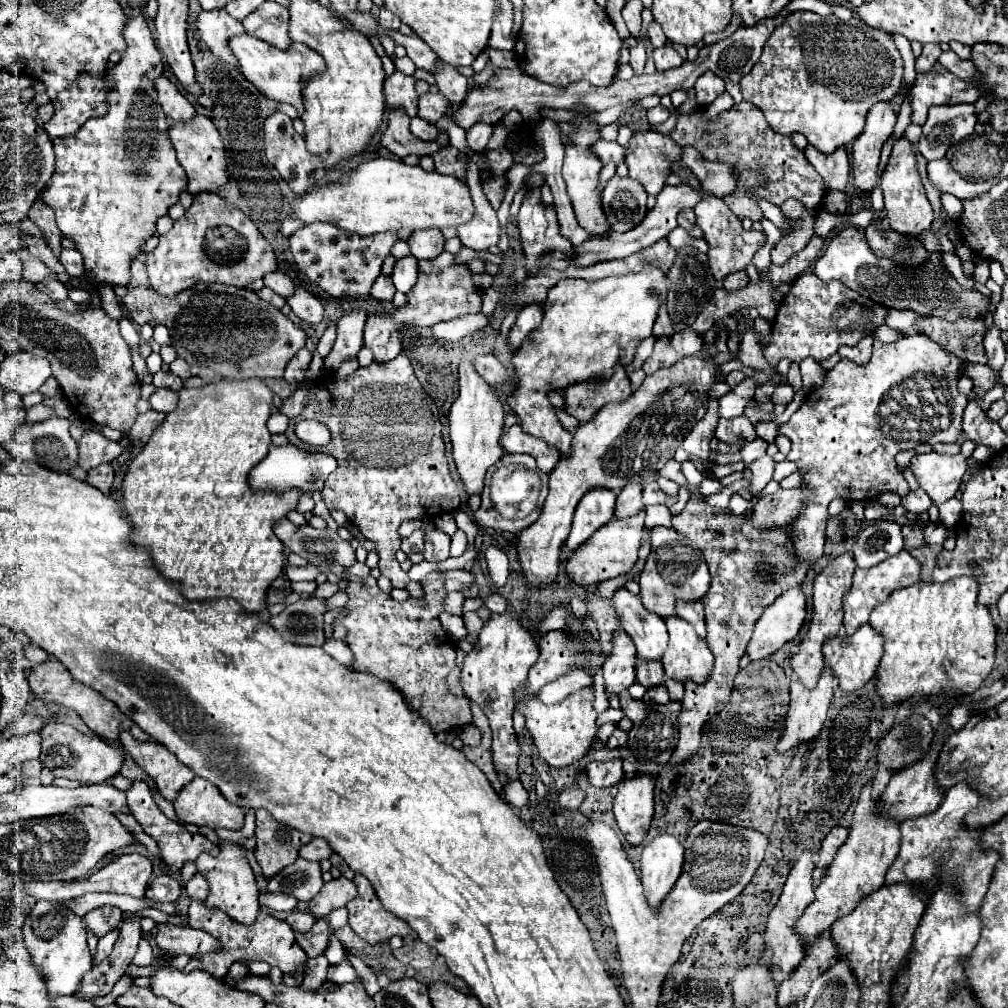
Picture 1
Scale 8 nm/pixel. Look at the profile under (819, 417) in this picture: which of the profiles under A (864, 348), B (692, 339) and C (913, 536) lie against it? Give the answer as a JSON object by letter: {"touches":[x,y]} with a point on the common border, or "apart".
{"A":{"touches":[857,362]},"B":"apart","C":"apart"}

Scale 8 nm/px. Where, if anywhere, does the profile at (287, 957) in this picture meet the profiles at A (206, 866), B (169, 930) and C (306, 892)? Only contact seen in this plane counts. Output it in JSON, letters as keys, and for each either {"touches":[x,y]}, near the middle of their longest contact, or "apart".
{"A":{"touches":[230,916]},"B":{"touches":[208,934]},"C":"apart"}

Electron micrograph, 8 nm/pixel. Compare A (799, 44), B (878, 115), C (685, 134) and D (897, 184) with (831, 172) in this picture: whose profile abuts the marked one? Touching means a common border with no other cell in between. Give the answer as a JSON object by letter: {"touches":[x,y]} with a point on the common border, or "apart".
{"A":{"touches":[825,152]},"B":{"touches":[850,163]},"C":{"touches":[814,170]},"D":"apart"}

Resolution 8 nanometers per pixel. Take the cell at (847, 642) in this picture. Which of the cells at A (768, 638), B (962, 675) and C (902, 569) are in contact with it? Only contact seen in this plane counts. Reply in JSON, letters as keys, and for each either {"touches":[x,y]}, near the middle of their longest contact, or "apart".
{"A":"apart","B":{"touches":[883,645]},"C":{"touches":[856,629]}}

